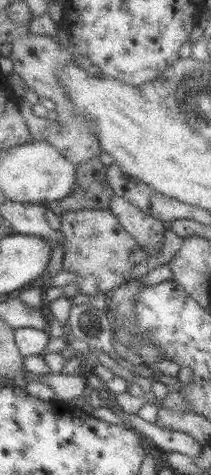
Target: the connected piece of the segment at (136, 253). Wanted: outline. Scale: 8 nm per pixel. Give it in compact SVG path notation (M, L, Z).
M84 209L79 211L65 212L60 220L60 233L65 237L62 256L62 269L74 272L77 275L75 285L79 287L81 293L86 295L102 294L108 295L123 280L142 277L147 272L166 265L181 246L182 239L173 233L171 229L164 231L162 246L156 254L148 254L136 244L136 242L123 230L115 216L108 209Z

